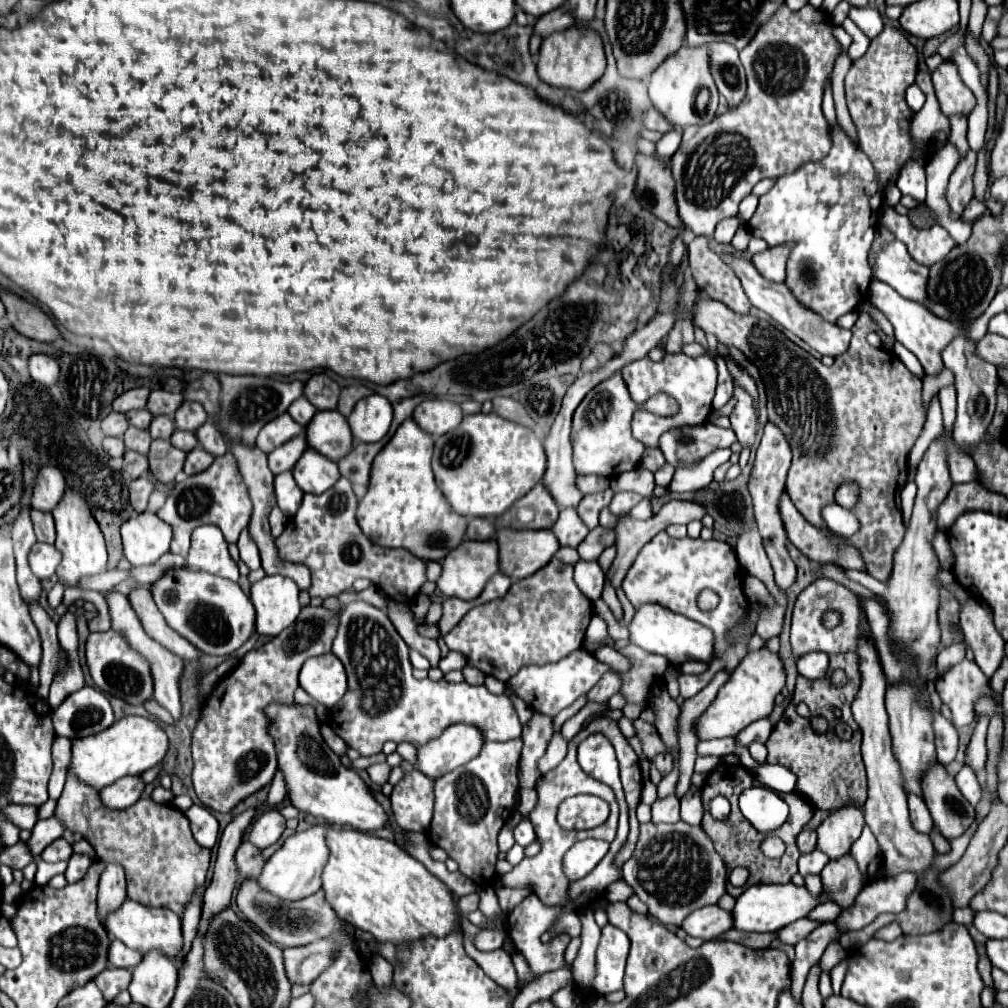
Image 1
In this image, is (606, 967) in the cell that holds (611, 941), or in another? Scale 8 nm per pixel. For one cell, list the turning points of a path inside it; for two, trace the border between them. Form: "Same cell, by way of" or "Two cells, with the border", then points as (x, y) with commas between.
Same cell, by way of (603, 954)

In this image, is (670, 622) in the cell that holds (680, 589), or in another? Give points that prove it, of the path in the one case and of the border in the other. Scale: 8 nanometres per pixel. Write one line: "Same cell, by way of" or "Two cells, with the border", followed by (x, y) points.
Two cells, with the border (636, 609), (645, 604), (664, 606), (673, 612), (689, 617), (691, 620), (709, 627), (715, 637), (714, 658)

